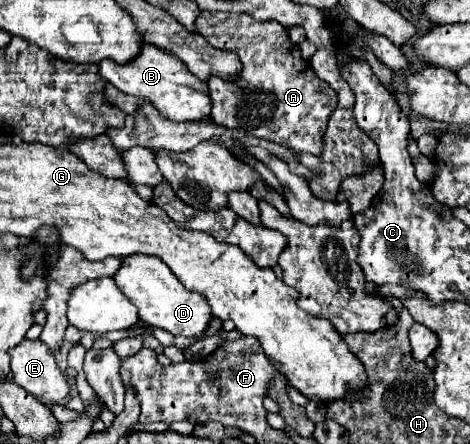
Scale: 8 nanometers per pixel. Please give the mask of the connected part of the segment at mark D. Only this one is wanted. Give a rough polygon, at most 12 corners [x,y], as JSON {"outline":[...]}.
{"outline":[[153,255],[113,275],[145,325],[203,335],[211,311]]}

